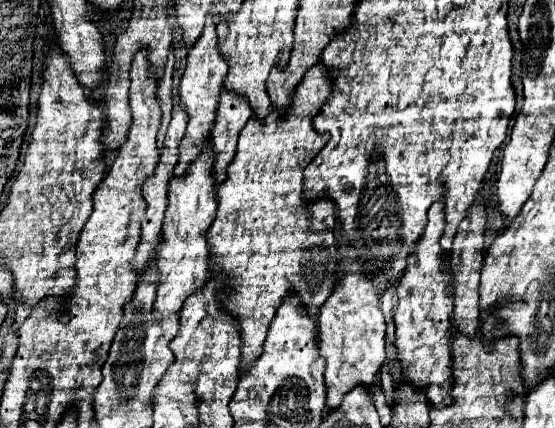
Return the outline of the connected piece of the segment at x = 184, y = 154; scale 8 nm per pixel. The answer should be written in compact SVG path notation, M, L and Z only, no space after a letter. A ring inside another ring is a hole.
M205 18L205 30L203 30L201 38L193 44L193 50L187 56L187 68L181 78L179 94L181 94L183 106L189 114L189 122L187 122L187 130L181 140L181 146L179 146L179 162L177 162L173 174L185 174L189 162L193 162L193 158L201 152L203 140L211 134L211 128L215 122L217 100L219 100L227 72L229 72L229 68L225 64L225 58L219 54L219 38L215 32L215 18Z

